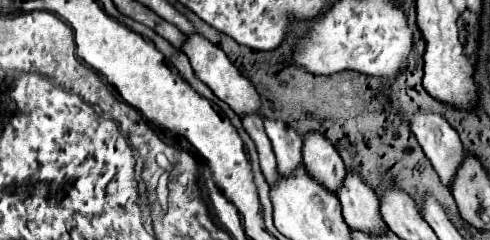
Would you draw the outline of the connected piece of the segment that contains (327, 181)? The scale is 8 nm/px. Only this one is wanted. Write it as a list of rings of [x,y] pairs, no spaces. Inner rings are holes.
[[[310,130],[310,134],[302,134],[302,158],[308,172],[318,182],[322,182],[328,190],[338,190],[346,176],[346,168],[338,150],[328,142],[328,138],[314,130]]]

